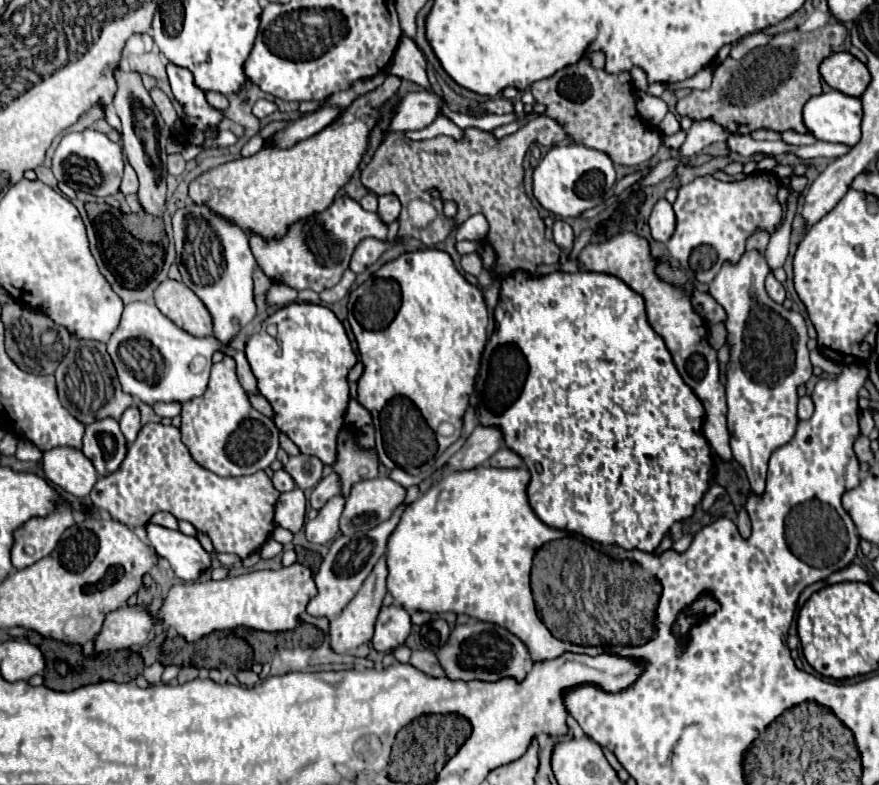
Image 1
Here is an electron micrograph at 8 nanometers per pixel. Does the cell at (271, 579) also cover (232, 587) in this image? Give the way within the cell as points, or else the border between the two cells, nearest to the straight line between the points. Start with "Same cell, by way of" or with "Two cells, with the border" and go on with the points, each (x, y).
Same cell, by way of (251, 583)

